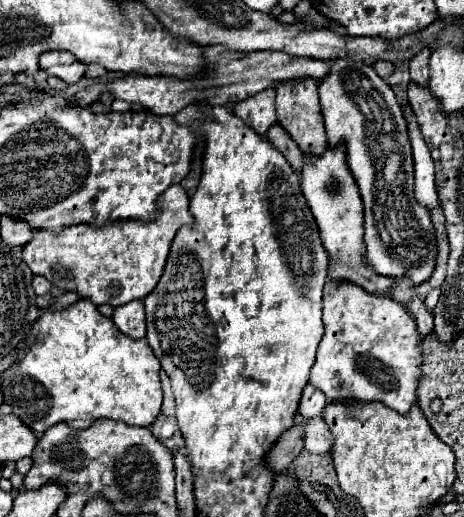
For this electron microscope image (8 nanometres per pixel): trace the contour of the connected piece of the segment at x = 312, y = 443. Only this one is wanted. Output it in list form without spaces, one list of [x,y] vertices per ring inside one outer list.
[[[296,414],[296,424],[306,422],[306,438],[304,438],[304,448],[312,454],[328,454],[332,450],[332,432],[330,428],[324,424],[322,416],[316,416],[312,420],[302,418],[300,414]]]

